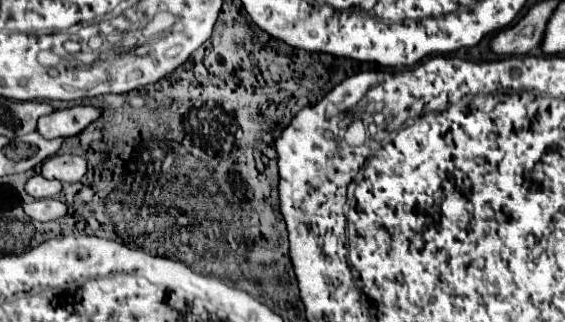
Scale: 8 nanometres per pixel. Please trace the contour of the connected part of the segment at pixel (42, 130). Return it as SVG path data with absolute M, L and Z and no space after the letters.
M86 105L60 109L60 111L54 111L46 117L42 117L36 125L36 131L46 139L78 135L86 125L90 125L94 119L98 119L98 115L100 115L100 111L96 107L86 107Z

